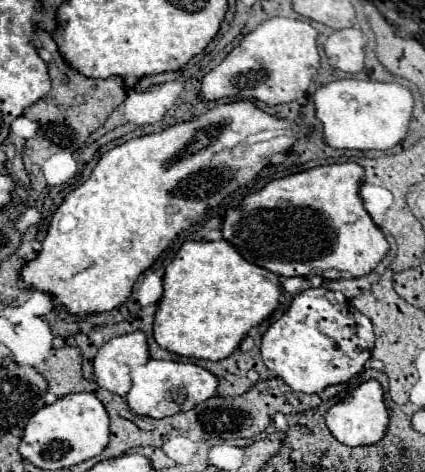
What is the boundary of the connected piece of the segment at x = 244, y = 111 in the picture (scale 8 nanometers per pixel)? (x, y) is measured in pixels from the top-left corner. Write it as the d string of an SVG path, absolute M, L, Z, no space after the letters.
M239 100L217 104L189 122L177 122L159 134L133 138L111 148L97 162L91 178L71 190L53 214L41 252L21 270L23 282L35 290L49 292L77 316L117 308L131 296L139 274L151 268L179 232L199 222L209 208L217 206L231 192L247 186L269 164L271 156L291 150L297 140L277 134L285 126L283 118L259 110L249 100Z

